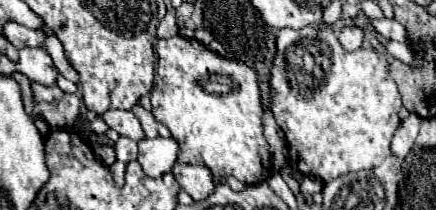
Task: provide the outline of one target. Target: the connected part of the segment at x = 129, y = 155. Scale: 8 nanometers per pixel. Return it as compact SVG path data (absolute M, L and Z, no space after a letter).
M120 137L115 143L115 152L117 152L117 160L123 162L123 164L127 164L127 162L131 162L131 160L137 160L137 142L126 137Z

